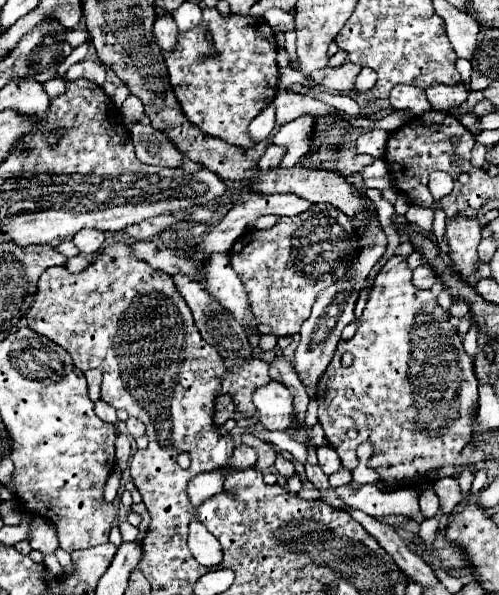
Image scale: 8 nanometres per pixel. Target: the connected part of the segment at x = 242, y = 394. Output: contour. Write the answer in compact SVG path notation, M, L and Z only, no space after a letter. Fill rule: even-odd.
M248 358L226 362L226 366L230 368L230 374L226 380L222 380L222 394L234 396L238 410L254 416L256 408L252 404L252 392L270 382L268 364L256 358Z

